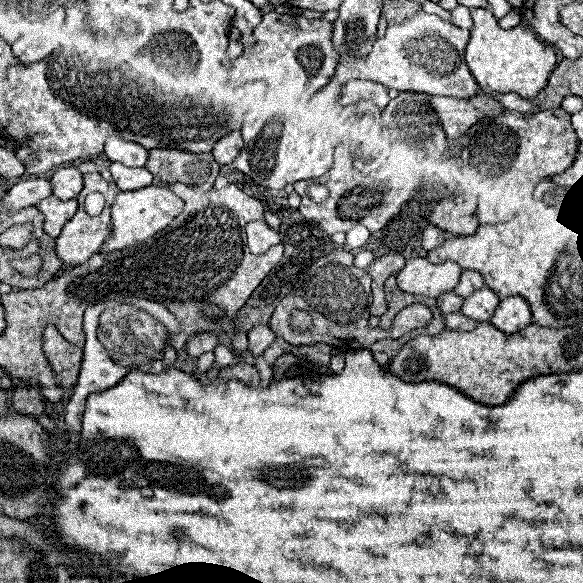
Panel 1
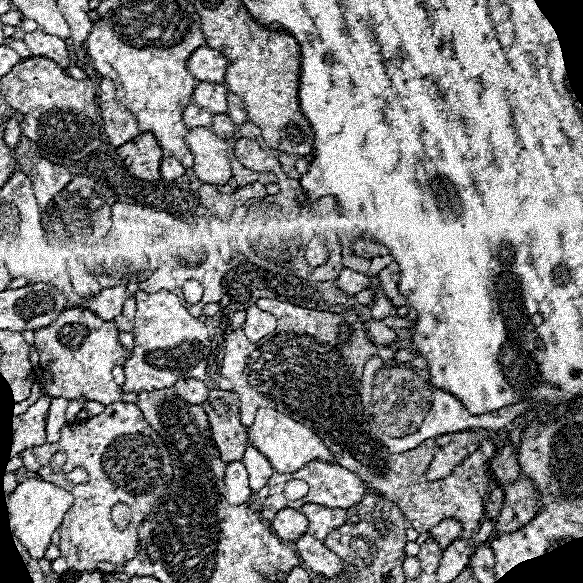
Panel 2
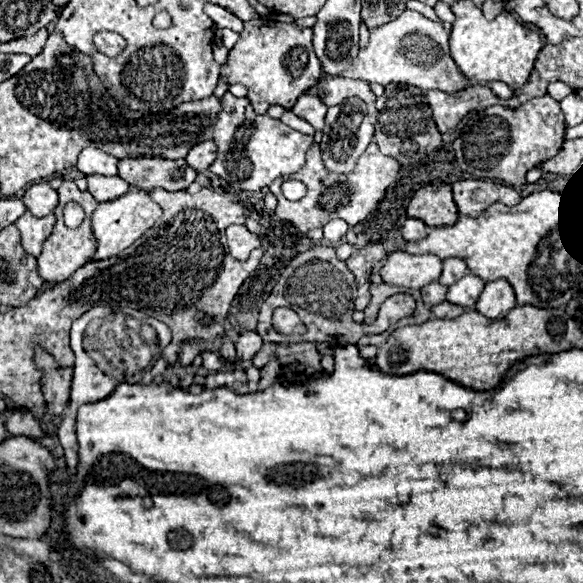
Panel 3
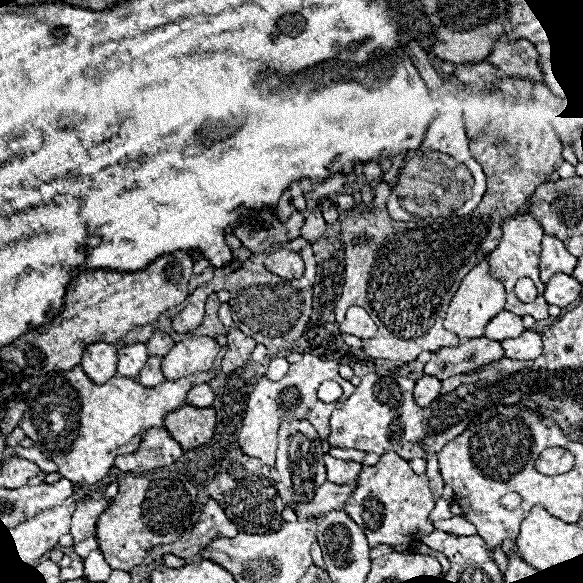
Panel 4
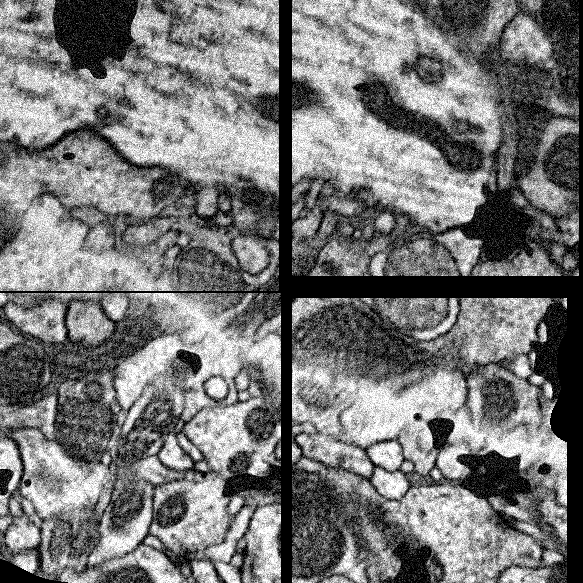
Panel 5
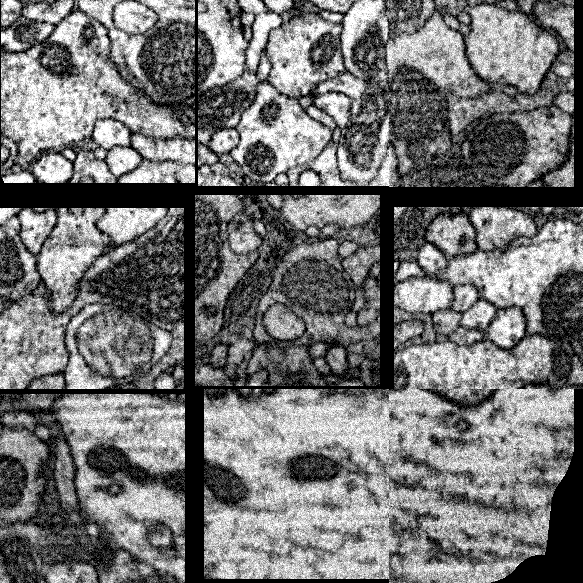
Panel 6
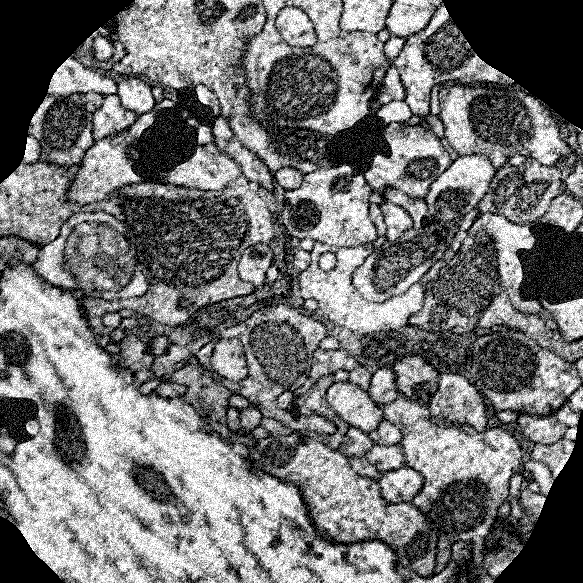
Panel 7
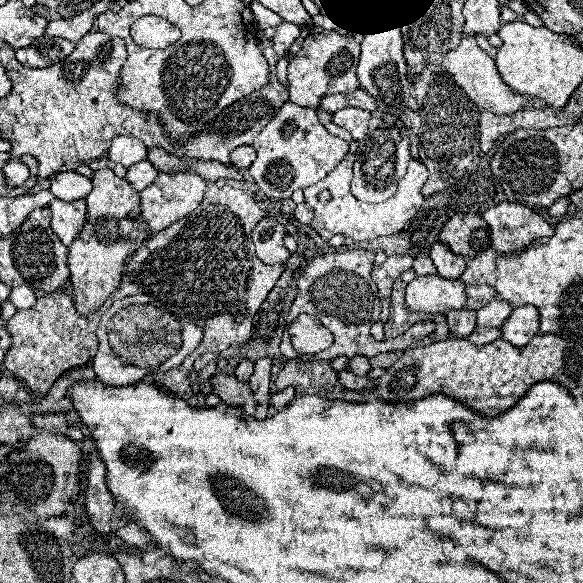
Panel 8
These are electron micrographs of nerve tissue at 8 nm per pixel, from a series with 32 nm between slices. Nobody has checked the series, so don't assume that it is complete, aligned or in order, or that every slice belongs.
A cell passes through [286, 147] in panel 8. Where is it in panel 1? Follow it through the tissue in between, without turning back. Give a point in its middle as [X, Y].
[279, 149]

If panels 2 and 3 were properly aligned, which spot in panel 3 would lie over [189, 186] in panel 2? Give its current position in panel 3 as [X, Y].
[389, 238]

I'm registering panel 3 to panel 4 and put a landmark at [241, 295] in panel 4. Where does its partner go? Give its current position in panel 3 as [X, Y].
[340, 312]

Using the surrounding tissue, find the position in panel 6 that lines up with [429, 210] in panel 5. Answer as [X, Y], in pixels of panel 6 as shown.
[125, 398]

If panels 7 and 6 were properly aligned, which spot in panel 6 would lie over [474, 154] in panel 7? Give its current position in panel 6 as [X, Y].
[354, 5]

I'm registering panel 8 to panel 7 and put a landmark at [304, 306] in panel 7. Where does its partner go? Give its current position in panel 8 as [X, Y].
[335, 245]

